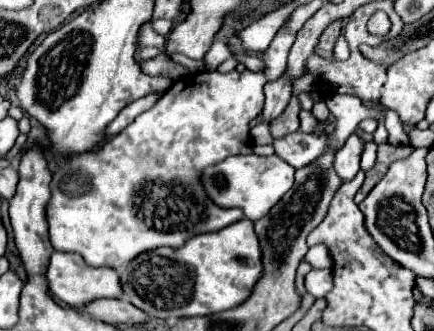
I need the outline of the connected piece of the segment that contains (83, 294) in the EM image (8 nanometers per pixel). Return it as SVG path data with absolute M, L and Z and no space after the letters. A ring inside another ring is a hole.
M53 252L51 258L49 258L49 264L47 264L47 270L45 270L45 278L47 278L49 292L57 300L61 300L61 302L65 302L73 308L85 306L87 302L97 300L97 298L119 298L121 296L119 274L113 268L93 268L93 266L89 266L89 264L85 264L85 260L79 254Z

